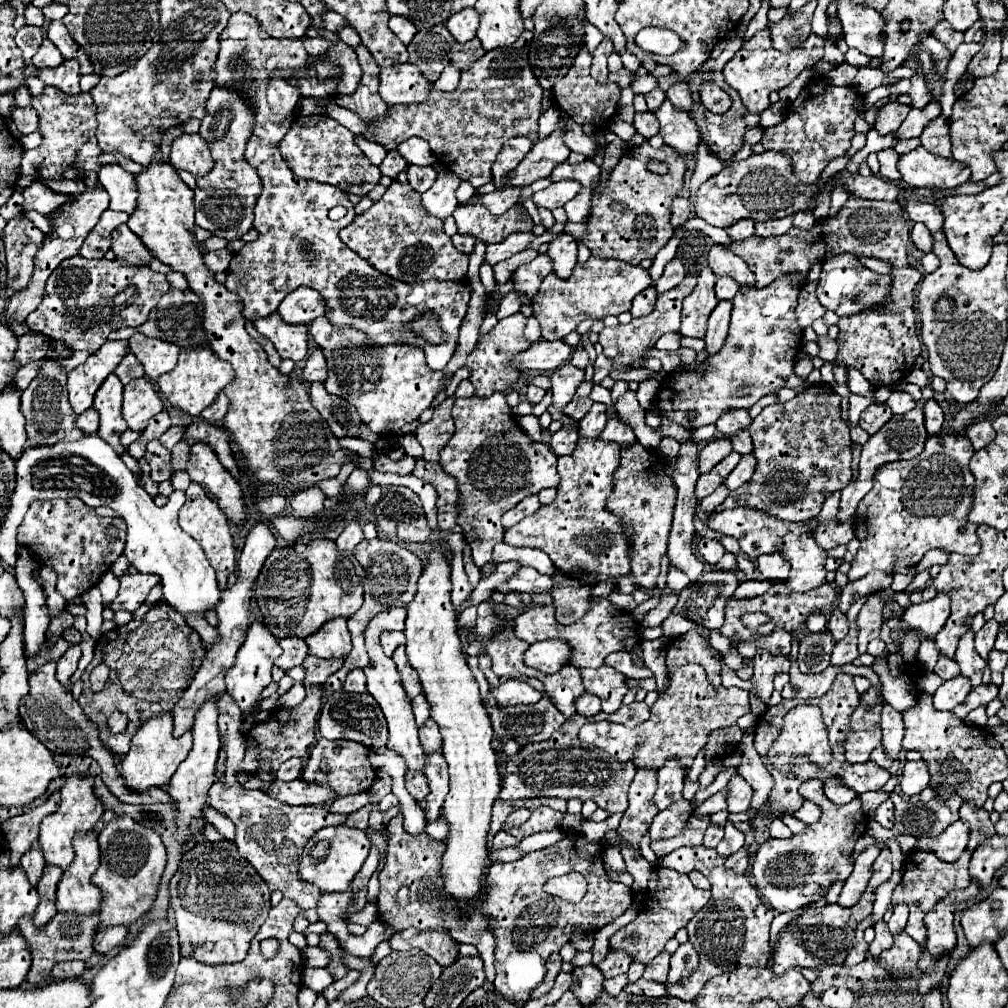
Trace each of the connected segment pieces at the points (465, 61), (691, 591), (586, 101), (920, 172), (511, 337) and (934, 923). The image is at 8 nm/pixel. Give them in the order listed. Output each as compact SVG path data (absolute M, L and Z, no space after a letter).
M440 24L436 28L418 30L408 44L408 54L410 62L418 66L424 78L436 82L446 66L454 66L458 70L470 68L478 58L484 56L484 48L478 38L472 38L466 44L452 40L448 28Z
M734 572L736 584L726 582L690 582L678 596L678 604L672 612L694 620L706 628L720 628L724 622L724 602L728 596L734 594L736 586L740 584L738 574Z
M582 46L582 50L578 52L572 68L568 70L568 74L554 86L554 100L558 102L558 106L564 112L570 112L570 116L574 116L574 120L578 124L594 124L598 130L604 130L608 120L612 118L612 114L616 114L616 104L620 98L620 88L614 82L604 82L598 84L592 76L590 76L590 62L592 62L592 54L586 52L586 48Z
M926 148L902 154L898 160L902 180L912 188L938 188L950 190L970 180L970 168L956 160L946 160L930 154Z
M512 314L508 318L498 320L498 324L492 328L492 332L480 336L476 348L468 354L466 366L472 370L472 384L474 384L477 396L490 396L492 392L500 390L506 392L514 382L520 380L522 372L514 366L516 354L524 352L530 344L524 340L524 326L526 326L526 316L524 314Z
M956 894L946 896L940 900L924 918L928 928L926 950L932 954L934 960L940 960L944 952L952 952L956 946L956 932L954 932L954 912L958 912L962 900L956 900Z

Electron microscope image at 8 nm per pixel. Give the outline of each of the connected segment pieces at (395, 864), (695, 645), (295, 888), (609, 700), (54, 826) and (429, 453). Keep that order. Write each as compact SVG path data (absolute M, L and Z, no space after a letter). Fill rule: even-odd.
M402 814L394 816L386 824L388 832L388 854L386 854L386 864L384 870L380 872L380 894L378 894L378 920L392 926L394 930L404 930L404 928L416 928L416 930L432 930L432 928L444 928L446 932L452 932L452 938L458 942L468 942L474 944L480 952L480 958L484 960L484 972L486 980L494 982L494 946L496 940L492 932L488 930L484 916L480 912L480 900L476 902L476 908L466 924L460 924L460 910L456 902L450 900L448 894L440 890L440 856L444 852L444 844L430 840L426 834L420 836L410 836L402 828ZM406 884L410 888L410 904L406 908L396 908L394 896L398 888Z
M686 632L668 642L666 650L668 668L680 668L686 664L700 664L706 670L708 682L718 688L720 686L720 662L714 658L704 646L698 632Z
M224 694L220 700L220 736L224 742L224 774L212 784L208 792L208 804L212 804L218 812L226 814L234 826L236 826L236 846L242 850L240 856L244 856L262 876L262 880L268 884L268 888L280 890L284 898L294 900L300 908L314 908L316 900L320 896L320 890L312 884L306 884L298 876L298 862L302 856L302 850L306 842L324 826L336 826L344 824L346 816L330 814L326 806L288 806L278 800L272 800L262 790L246 790L236 780L236 770L240 770L240 760L244 758L244 734L240 732L240 724L244 720L238 704L232 700L232 696Z
M610 666L600 668L584 668L580 670L584 688L590 694L596 694L602 700L602 712L610 714L616 712L622 704L622 700L628 692L626 676L618 670L612 670Z
M70 776L66 780L66 784L62 786L60 790L60 796L62 796L62 802L58 806L58 810L50 816L46 816L42 822L40 822L40 834L38 834L38 842L40 842L40 848L44 852L44 860L46 864L54 864L62 870L68 870L68 864L74 860L74 848L72 848L72 838L76 834L84 834L88 830L94 828L94 824L100 820L102 812L104 812L104 806L96 800L94 792L92 792L92 786L94 786L94 780L90 776Z
M454 395L447 397L441 405L435 408L432 420L424 424L418 432L420 434L420 444L424 448L424 460L428 462L438 462L440 460L440 450L455 432L455 424L451 415L455 402Z

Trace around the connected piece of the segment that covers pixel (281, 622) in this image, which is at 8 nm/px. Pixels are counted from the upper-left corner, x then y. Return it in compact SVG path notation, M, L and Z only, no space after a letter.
M312 540L308 544L274 548L256 578L254 592L264 624L276 638L306 638L334 616L352 616L362 606L362 582L364 568L352 552L342 554L332 540Z

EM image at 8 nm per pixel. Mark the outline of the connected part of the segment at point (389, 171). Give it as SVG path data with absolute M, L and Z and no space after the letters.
M390 150L390 152L386 154L386 158L384 158L384 162L380 164L380 172L382 172L384 176L388 176L388 178L396 178L406 166L408 166L408 162L400 156L400 152Z

